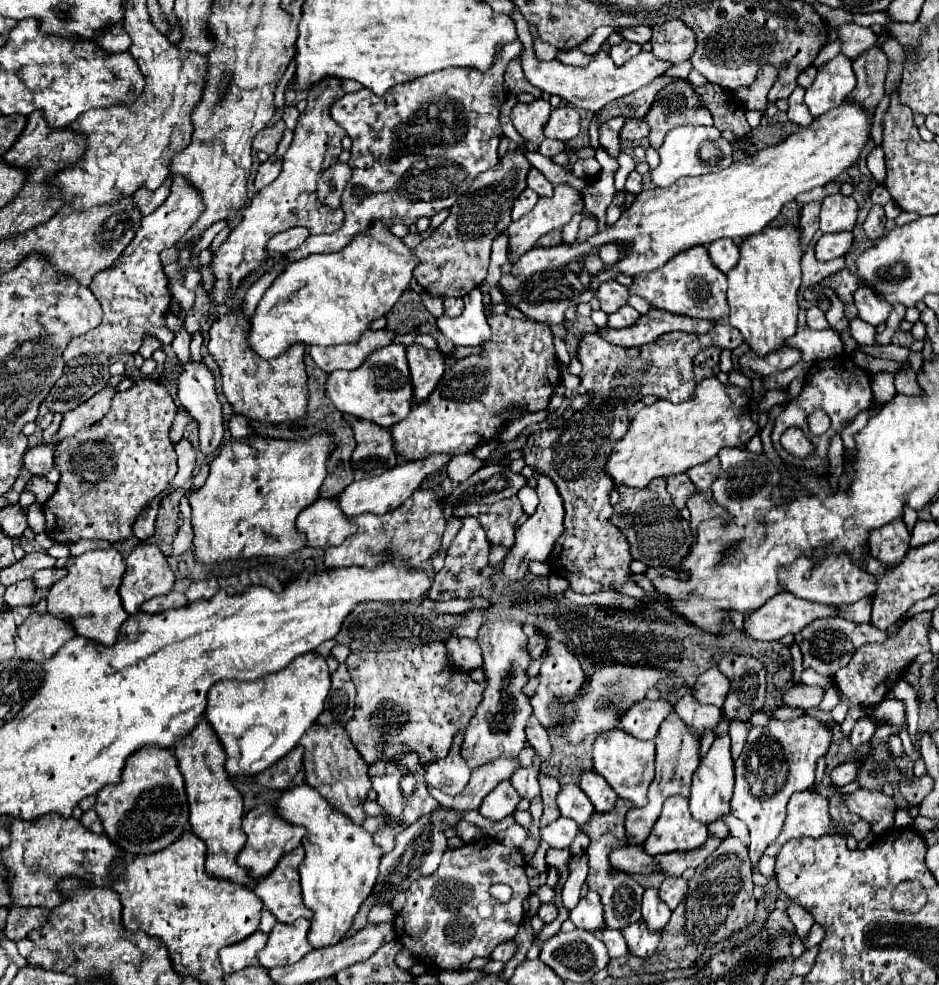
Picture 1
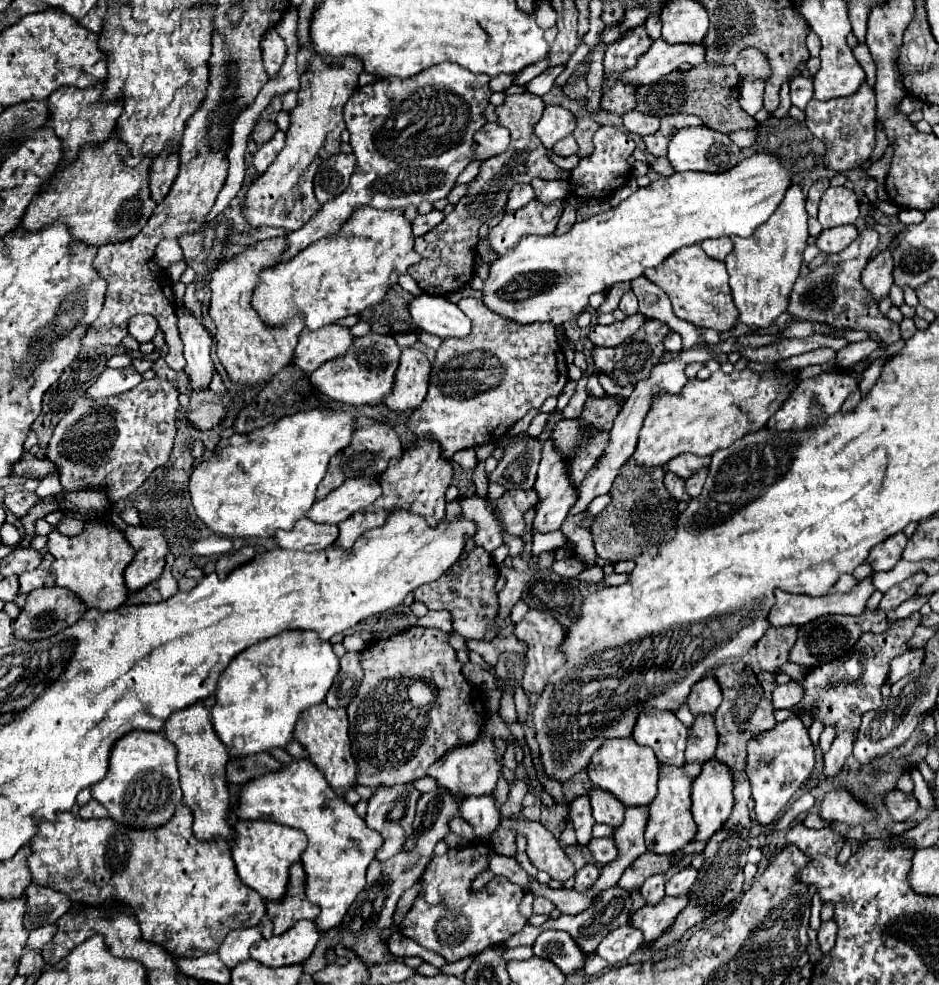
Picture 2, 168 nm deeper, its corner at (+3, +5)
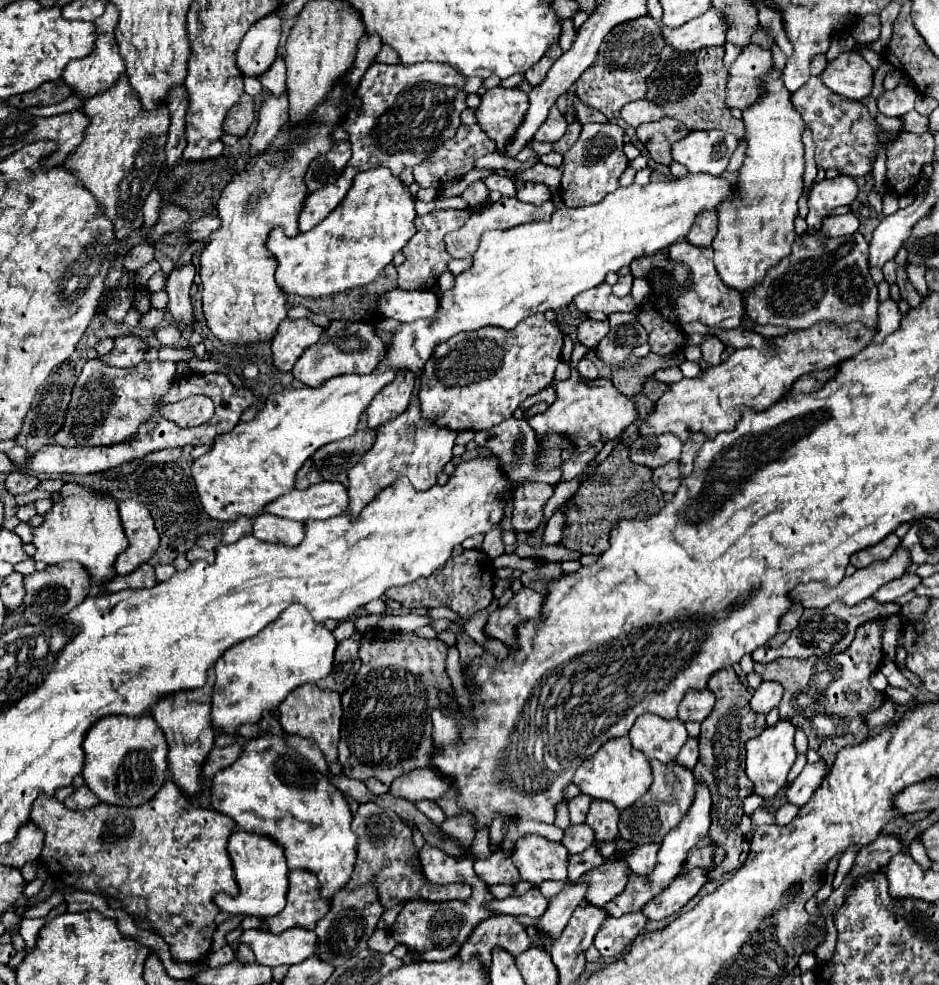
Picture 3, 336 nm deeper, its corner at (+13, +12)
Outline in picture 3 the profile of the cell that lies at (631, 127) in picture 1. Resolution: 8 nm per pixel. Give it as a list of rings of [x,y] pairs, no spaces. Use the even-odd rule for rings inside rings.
[[[638,100],[632,102],[628,106],[624,106],[622,110],[622,120],[626,120],[626,124],[638,128],[644,122],[654,122],[654,120],[662,120],[666,114],[660,106],[656,106],[650,100]]]

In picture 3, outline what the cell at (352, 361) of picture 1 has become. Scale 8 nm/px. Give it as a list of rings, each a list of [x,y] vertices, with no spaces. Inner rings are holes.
[[[308,318],[284,320],[272,338],[272,360],[280,372],[290,372],[302,352],[320,340],[324,328],[312,324]]]

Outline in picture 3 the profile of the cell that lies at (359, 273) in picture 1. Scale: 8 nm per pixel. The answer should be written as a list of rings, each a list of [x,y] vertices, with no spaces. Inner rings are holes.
[[[372,168],[360,172],[346,198],[328,214],[324,222],[296,238],[284,236],[278,226],[270,232],[268,250],[276,256],[276,282],[286,294],[308,298],[346,292],[372,282],[394,254],[416,234],[414,228],[414,196],[388,168]]]

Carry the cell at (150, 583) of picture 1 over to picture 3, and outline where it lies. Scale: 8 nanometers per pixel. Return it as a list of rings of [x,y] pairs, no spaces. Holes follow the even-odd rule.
[[[122,500],[118,508],[120,508],[122,526],[124,526],[124,532],[126,532],[126,538],[130,544],[116,558],[114,570],[116,570],[116,574],[124,576],[152,558],[152,554],[158,548],[160,538],[158,538],[154,520],[150,516],[150,510],[142,502]]]

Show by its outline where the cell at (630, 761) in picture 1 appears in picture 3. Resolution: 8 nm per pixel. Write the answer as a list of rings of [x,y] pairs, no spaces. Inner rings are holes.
[[[616,738],[612,742],[606,742],[592,758],[584,760],[584,766],[580,766],[580,770],[574,774],[574,784],[594,800],[606,800],[612,802],[618,810],[624,810],[646,794],[648,786],[652,784],[652,772],[648,758],[632,748],[628,738]]]

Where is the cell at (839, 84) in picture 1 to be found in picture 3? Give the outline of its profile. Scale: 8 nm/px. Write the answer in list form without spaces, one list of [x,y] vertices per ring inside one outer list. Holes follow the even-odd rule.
[[[856,52],[840,54],[822,72],[824,84],[850,100],[864,100],[870,96],[874,86],[874,68]]]

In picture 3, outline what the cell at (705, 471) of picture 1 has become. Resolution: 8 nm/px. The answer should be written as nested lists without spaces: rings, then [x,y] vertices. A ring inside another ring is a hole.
[[[674,434],[638,436],[634,442],[630,442],[630,460],[634,464],[656,468],[662,466],[664,462],[678,460],[680,450],[682,450],[682,442]]]

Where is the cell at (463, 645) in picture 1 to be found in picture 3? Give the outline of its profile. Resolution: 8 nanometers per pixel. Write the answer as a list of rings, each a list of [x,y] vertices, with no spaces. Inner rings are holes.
[[[464,550],[460,556],[450,558],[440,570],[434,570],[428,578],[416,580],[406,586],[390,588],[386,592],[386,596],[398,600],[404,608],[446,606],[446,608],[452,608],[454,612],[458,612],[462,616],[462,620],[466,620],[474,612],[486,608],[492,602],[492,578],[494,578],[492,560],[480,550]]]

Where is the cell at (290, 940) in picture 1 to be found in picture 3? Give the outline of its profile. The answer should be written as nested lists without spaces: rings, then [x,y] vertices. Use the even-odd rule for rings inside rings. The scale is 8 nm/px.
[[[292,928],[284,934],[272,934],[262,930],[246,930],[240,942],[252,946],[256,962],[262,966],[292,966],[300,964],[316,952],[316,934],[312,930]]]

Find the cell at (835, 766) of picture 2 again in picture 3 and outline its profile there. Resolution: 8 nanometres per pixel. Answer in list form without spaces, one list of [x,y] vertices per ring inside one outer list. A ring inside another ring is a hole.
[[[824,762],[804,766],[802,774],[790,784],[790,788],[786,788],[786,800],[794,806],[804,806],[812,798],[814,790],[822,784],[824,774],[826,774]]]

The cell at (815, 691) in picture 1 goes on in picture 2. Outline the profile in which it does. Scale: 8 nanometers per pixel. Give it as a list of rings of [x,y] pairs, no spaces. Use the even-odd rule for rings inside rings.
[[[790,681],[786,685],[778,685],[772,693],[774,709],[792,709],[804,697],[804,687],[798,681]]]

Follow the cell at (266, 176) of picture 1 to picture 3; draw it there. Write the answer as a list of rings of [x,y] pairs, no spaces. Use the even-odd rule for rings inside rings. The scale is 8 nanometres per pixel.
[[[268,94],[258,110],[258,126],[254,136],[250,138],[250,156],[260,154],[272,142],[272,138],[282,130],[288,120],[288,94],[282,96]]]

